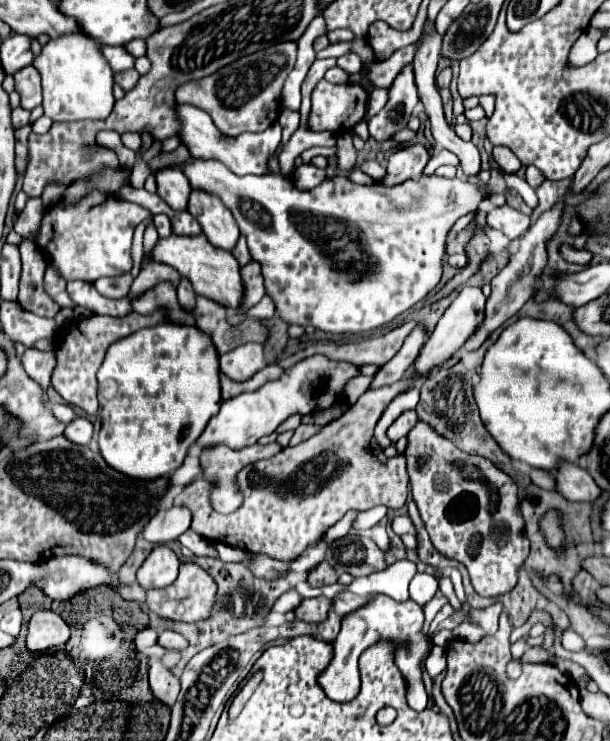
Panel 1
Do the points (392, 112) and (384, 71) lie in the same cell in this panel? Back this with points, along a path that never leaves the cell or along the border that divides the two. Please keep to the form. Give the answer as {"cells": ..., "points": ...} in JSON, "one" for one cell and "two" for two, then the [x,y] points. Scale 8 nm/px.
{"cells":"two","points":[[389,88],[392,85],[394,78],[396,78],[396,76],[400,73],[400,70],[404,66],[407,66],[408,64],[412,65]]}

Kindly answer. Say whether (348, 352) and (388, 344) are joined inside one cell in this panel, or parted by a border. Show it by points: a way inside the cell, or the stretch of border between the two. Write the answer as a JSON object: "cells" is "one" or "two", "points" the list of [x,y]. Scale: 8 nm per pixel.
{"cells":"one","points":[[368,354]]}

